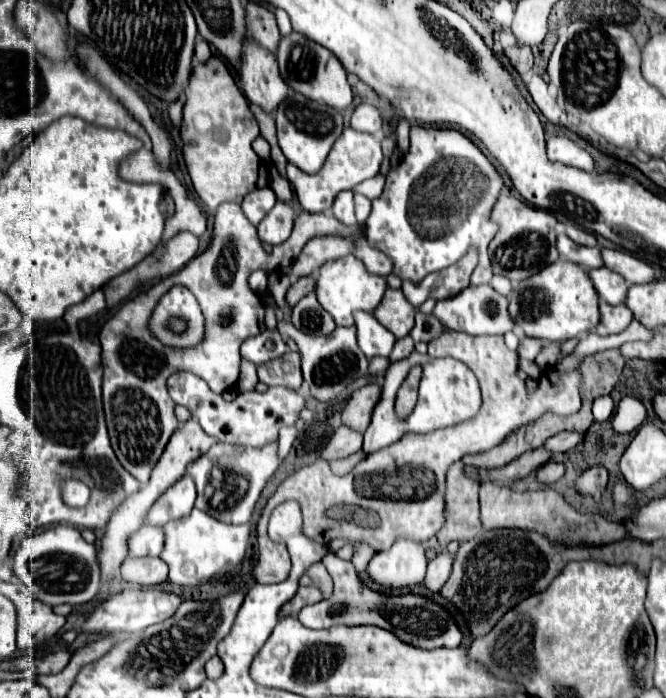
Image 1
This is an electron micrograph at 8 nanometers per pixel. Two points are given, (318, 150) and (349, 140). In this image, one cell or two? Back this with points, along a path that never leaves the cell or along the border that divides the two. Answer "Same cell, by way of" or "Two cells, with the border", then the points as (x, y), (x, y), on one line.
Two cells, with the border (288, 163), (295, 165), (306, 173), (318, 173), (324, 166), (332, 150), (332, 145), (334, 145), (336, 139), (340, 138), (345, 125)

